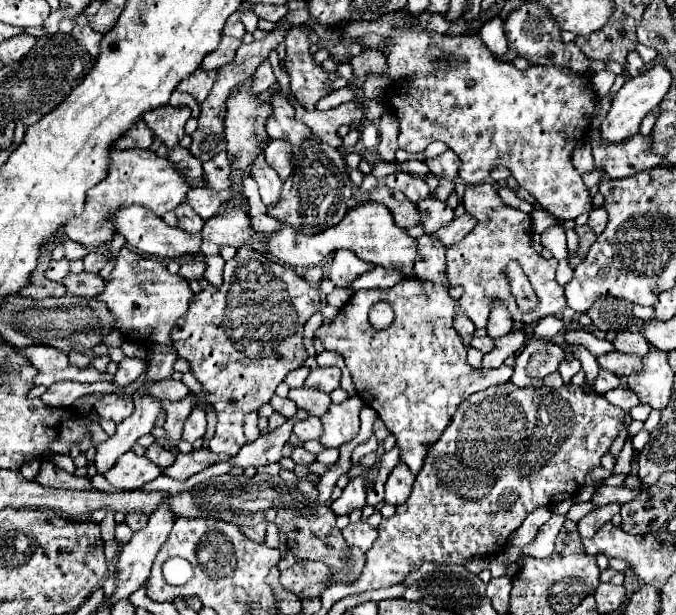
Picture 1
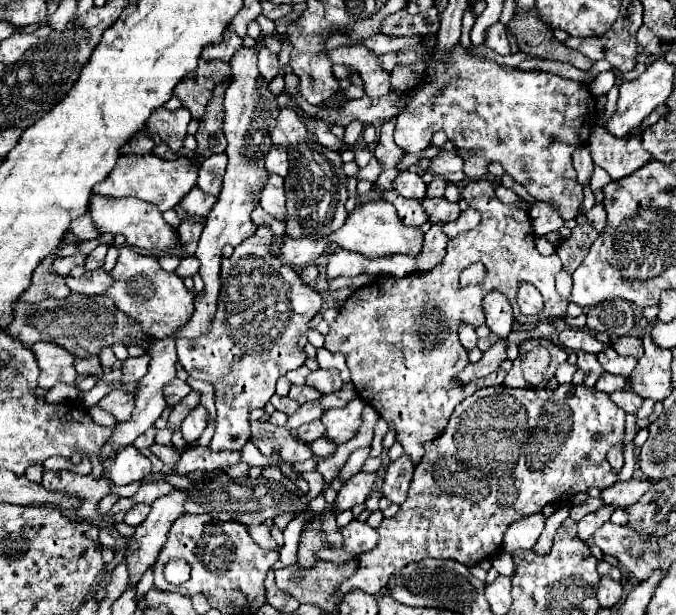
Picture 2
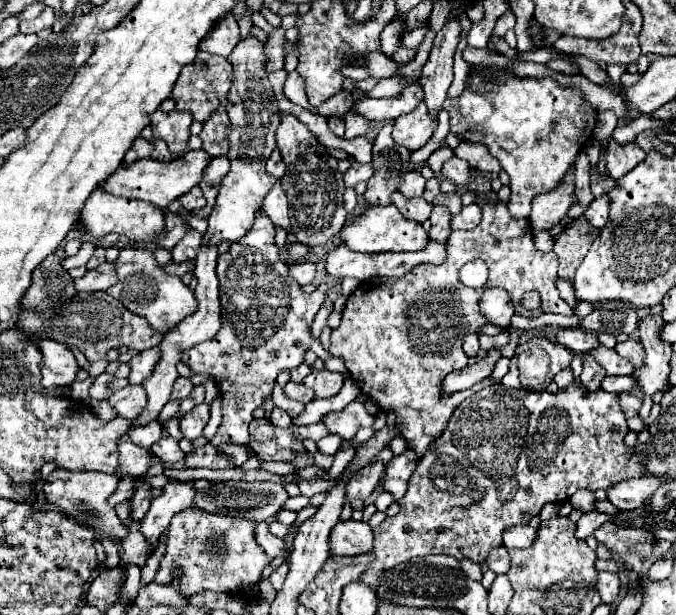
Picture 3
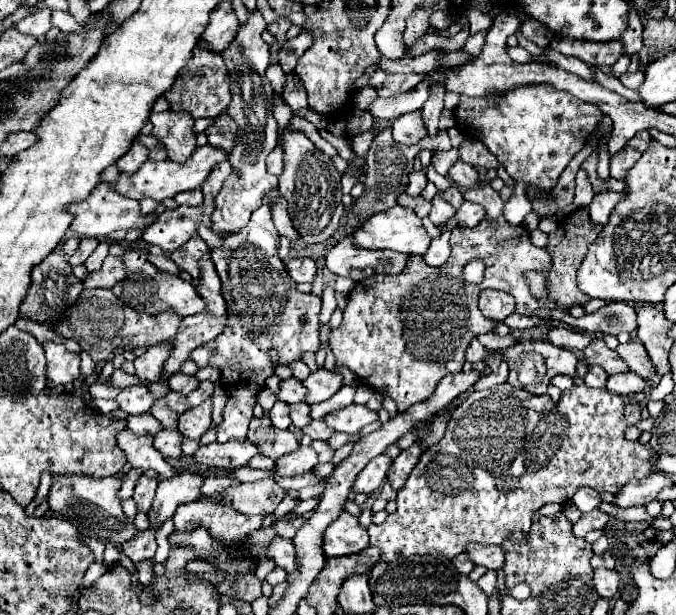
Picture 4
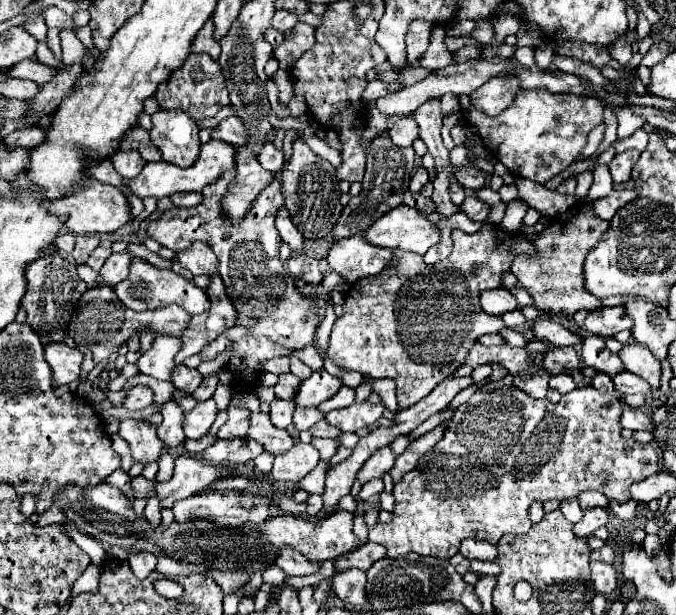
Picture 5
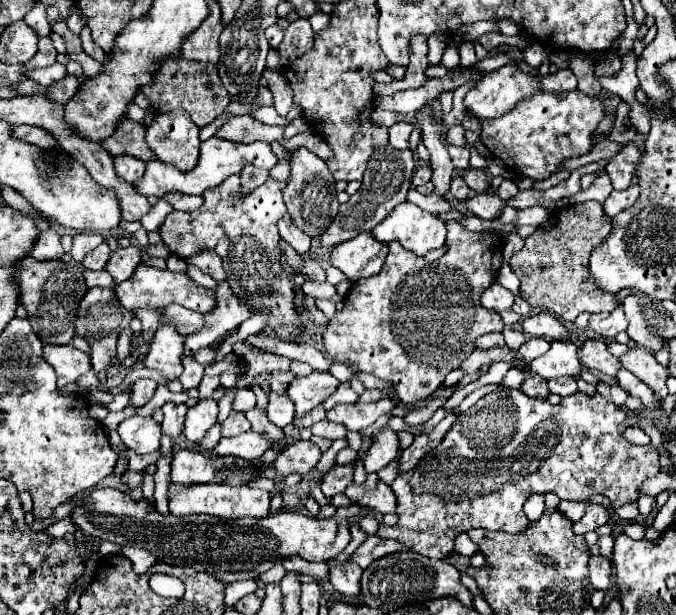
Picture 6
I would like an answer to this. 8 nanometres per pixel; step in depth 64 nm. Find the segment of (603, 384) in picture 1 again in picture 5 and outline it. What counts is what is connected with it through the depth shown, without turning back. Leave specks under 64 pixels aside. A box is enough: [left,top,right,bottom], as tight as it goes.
[612,372,650,396]

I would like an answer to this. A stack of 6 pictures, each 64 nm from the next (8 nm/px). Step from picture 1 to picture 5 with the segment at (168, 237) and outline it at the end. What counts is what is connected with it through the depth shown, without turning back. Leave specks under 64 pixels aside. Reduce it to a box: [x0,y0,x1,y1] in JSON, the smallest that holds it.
[44,178,132,234]

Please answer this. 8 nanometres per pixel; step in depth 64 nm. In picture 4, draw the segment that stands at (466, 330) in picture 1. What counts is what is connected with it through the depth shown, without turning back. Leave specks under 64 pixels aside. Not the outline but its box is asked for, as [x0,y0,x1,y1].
[466,338,486,364]

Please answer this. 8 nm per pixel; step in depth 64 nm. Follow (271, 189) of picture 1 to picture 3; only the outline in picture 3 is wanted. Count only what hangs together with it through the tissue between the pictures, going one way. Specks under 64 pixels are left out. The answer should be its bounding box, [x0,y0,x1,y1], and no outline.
[262,180,290,228]

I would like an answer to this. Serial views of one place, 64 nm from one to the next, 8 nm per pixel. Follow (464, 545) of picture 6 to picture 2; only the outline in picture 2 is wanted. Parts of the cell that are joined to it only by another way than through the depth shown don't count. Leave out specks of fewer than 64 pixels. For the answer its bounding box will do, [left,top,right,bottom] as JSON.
[492,552,514,576]

